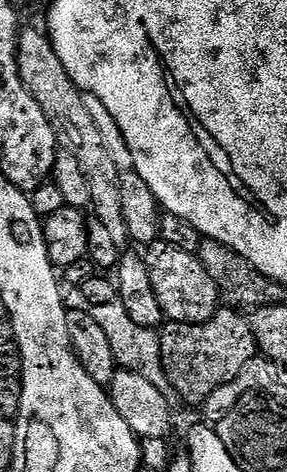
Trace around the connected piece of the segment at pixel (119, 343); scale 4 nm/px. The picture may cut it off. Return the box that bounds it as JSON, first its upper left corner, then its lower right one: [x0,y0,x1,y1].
[64,288,183,412]

